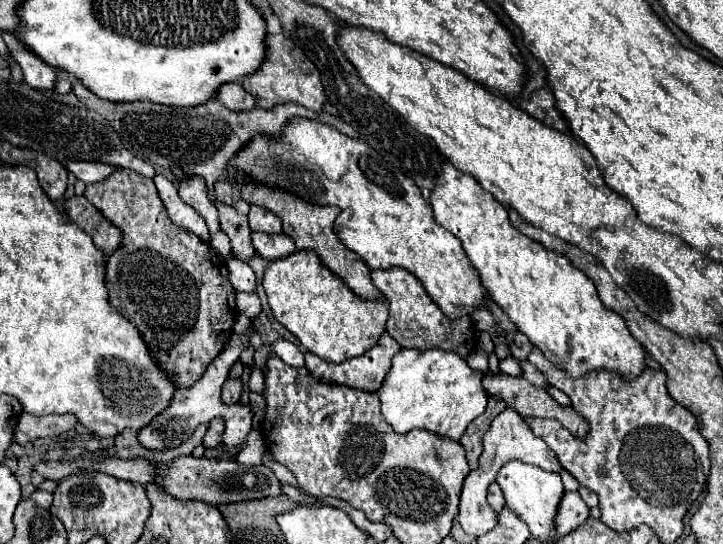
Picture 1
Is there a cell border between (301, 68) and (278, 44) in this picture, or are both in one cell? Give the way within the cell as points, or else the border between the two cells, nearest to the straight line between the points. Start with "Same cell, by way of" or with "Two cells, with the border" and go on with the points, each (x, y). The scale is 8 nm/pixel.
Same cell, by way of (288, 60)

